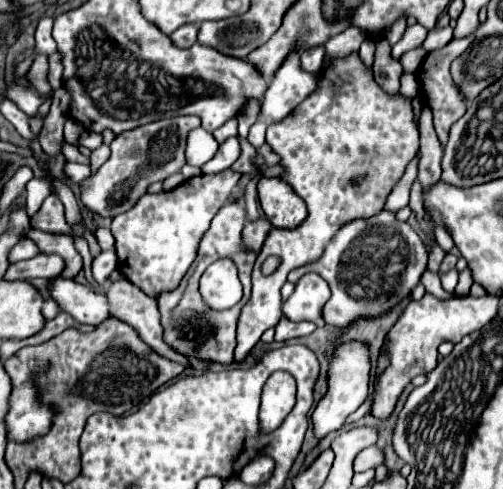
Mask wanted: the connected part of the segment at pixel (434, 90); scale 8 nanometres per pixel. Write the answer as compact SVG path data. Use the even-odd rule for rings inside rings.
M472 34L466 36L466 38L454 38L454 40L450 40L444 48L428 52L426 58L424 58L424 62L422 62L422 66L420 66L420 70L418 70L420 84L422 84L422 96L424 96L426 104L432 108L432 112L434 112L434 128L436 128L436 134L438 134L438 138L440 138L442 144L446 144L446 140L448 140L448 130L450 130L450 126L452 126L460 116L464 116L464 112L466 112L466 100L460 96L458 88L454 86L454 82L452 82L452 78L450 78L450 62L452 62L456 56L460 56L460 54L472 44L472 40L474 40Z

